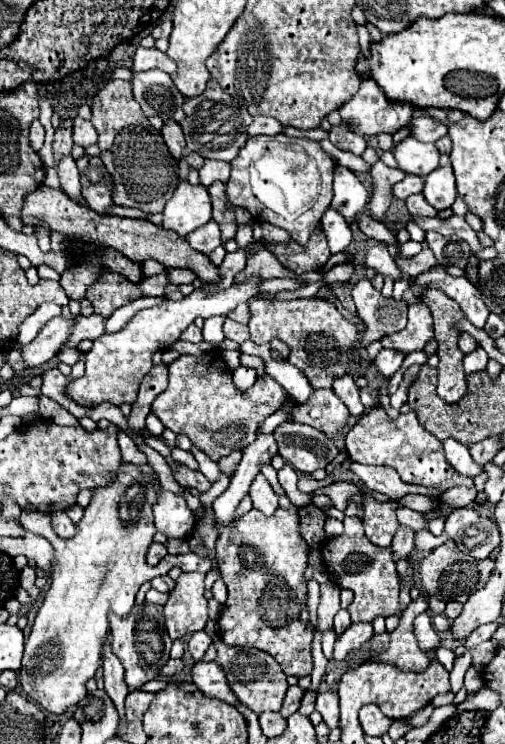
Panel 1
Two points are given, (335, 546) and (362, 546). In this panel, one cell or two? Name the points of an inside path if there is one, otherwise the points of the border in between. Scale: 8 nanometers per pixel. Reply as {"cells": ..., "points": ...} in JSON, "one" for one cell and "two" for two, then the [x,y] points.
{"cells":"one","points":[[349,546]]}

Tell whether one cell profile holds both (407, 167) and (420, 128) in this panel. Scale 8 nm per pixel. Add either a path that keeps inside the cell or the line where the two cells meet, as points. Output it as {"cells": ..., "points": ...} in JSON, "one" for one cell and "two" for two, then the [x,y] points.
{"cells":"two","points":[[410,136],[414,136],[414,139],[418,139],[418,141],[423,141],[424,143],[435,143]]}

